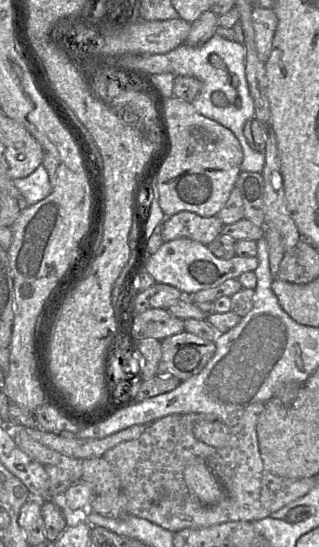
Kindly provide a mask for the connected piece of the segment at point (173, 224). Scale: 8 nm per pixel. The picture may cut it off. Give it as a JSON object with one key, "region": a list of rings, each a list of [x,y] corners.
{"region":[[[184,210],[166,217],[162,225],[162,237],[164,241],[188,238],[208,245],[221,233],[222,227],[223,223],[217,215],[203,217]]]}

